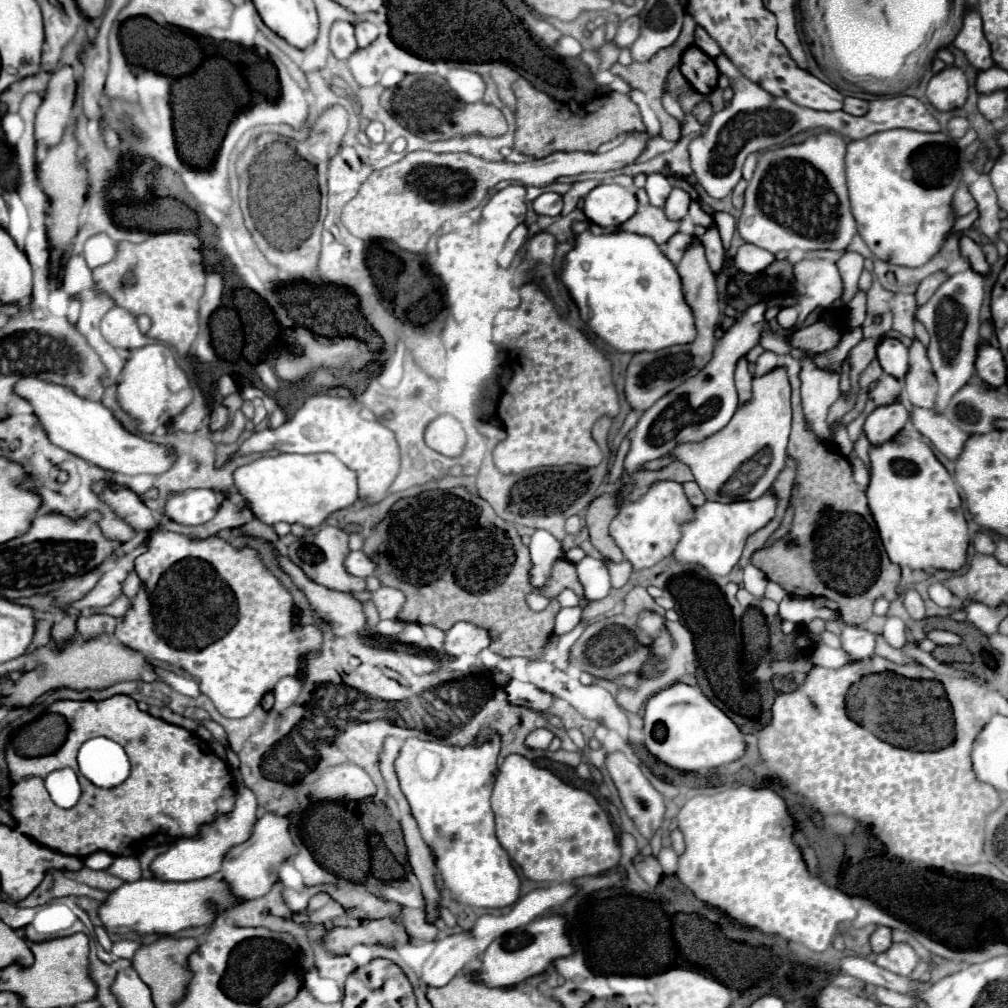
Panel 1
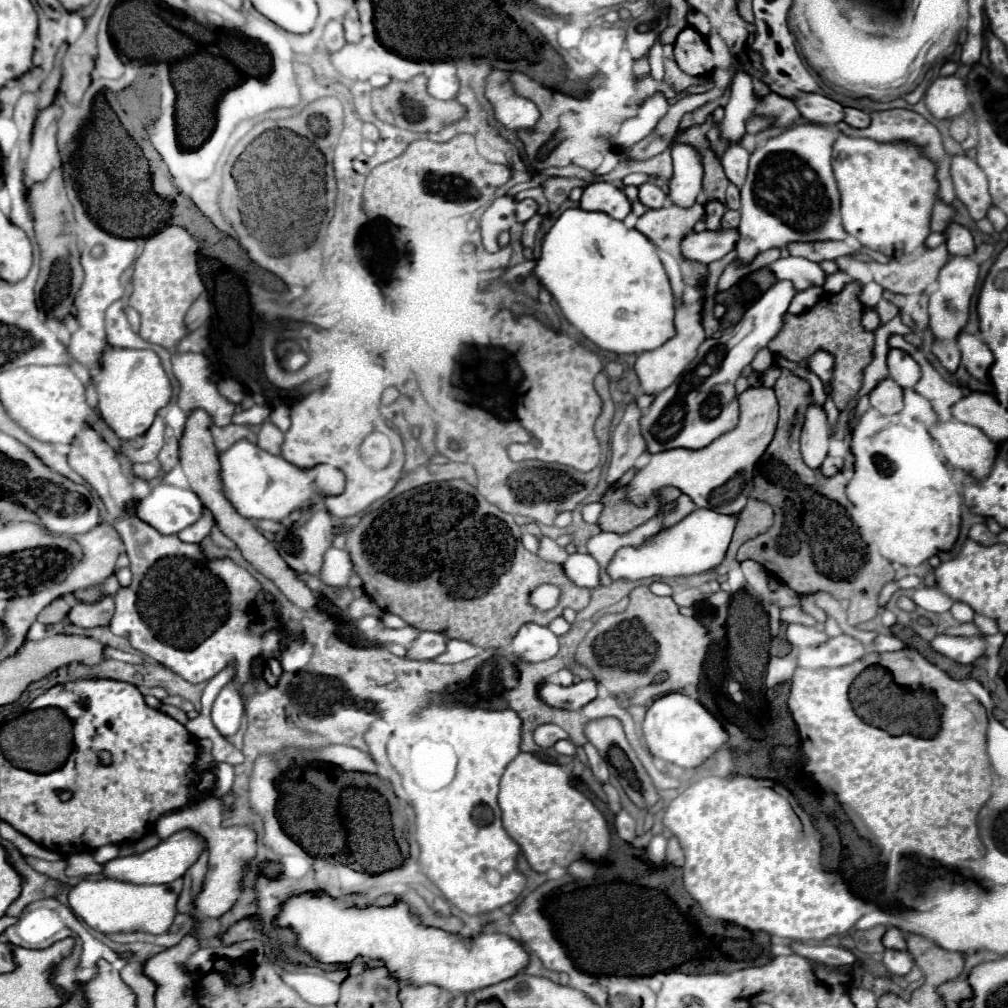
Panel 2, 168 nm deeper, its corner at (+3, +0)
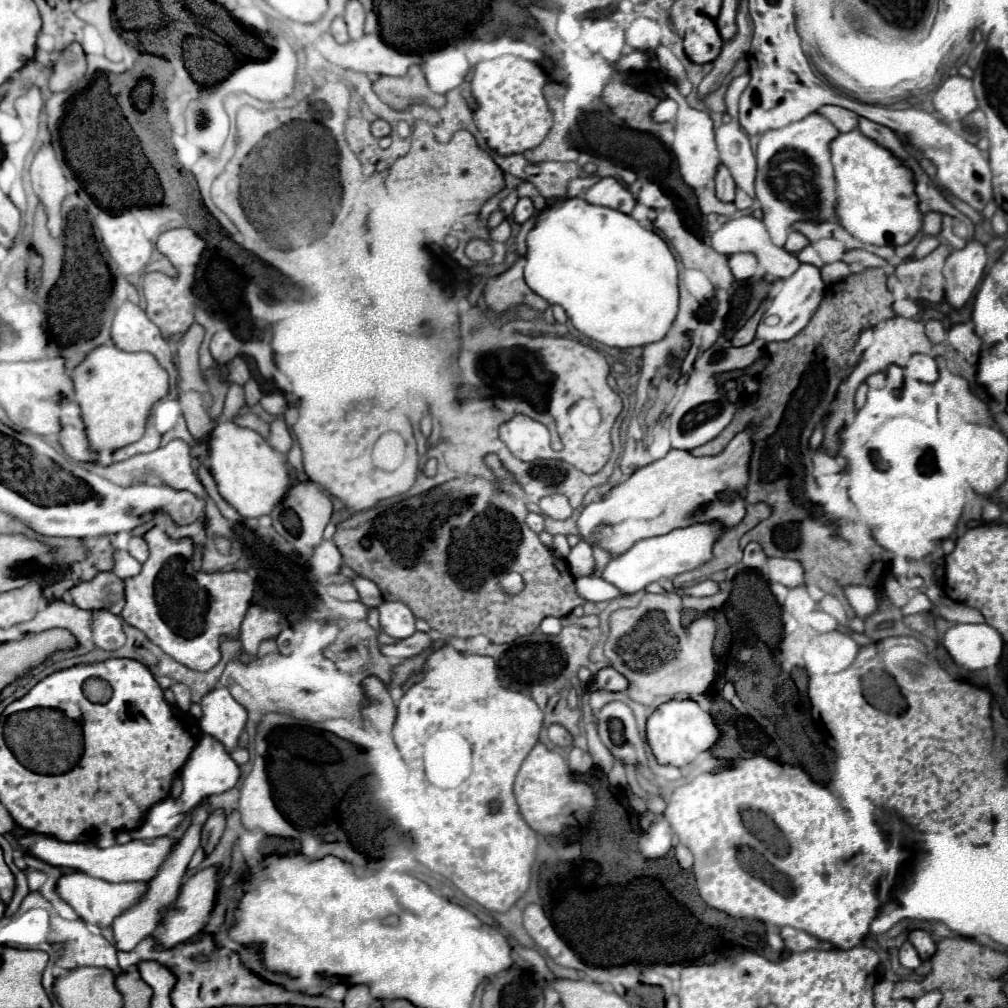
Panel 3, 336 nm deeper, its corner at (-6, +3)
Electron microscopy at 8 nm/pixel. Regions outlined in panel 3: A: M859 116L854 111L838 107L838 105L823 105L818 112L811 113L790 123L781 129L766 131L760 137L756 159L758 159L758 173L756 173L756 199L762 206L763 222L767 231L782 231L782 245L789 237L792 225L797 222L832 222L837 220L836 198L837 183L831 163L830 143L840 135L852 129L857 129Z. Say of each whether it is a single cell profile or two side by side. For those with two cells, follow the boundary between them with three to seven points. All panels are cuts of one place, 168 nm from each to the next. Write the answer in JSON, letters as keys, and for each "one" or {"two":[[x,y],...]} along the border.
{"A":{"two":[[817,112],[827,118],[839,133]]}}

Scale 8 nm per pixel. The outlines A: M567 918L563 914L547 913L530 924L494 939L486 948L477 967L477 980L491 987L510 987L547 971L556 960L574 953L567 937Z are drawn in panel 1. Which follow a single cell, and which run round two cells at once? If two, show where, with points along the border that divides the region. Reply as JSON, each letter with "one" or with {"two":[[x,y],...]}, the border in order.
{"A":"one"}

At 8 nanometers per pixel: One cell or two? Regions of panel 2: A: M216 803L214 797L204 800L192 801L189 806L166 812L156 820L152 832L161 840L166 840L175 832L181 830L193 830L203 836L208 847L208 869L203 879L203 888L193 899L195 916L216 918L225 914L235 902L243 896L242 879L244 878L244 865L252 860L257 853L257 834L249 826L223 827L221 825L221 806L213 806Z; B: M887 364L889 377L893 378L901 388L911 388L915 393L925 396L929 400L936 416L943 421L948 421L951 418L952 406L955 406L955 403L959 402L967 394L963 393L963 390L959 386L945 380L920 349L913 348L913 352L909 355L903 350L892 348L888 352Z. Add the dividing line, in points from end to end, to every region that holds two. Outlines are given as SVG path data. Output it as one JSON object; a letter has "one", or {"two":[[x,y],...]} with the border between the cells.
{"A":"one","B":{"two":[[911,355],[920,366],[921,371],[920,377],[912,388]]}}

